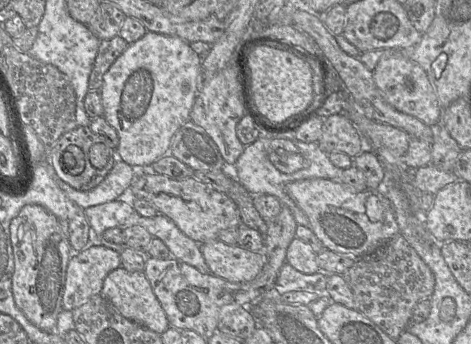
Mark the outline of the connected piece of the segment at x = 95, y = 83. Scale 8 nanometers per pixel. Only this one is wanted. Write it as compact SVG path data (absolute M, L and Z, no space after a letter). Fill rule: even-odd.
M120 35L100 41L98 53L88 81L89 90L100 91L104 74L128 45L127 41Z

